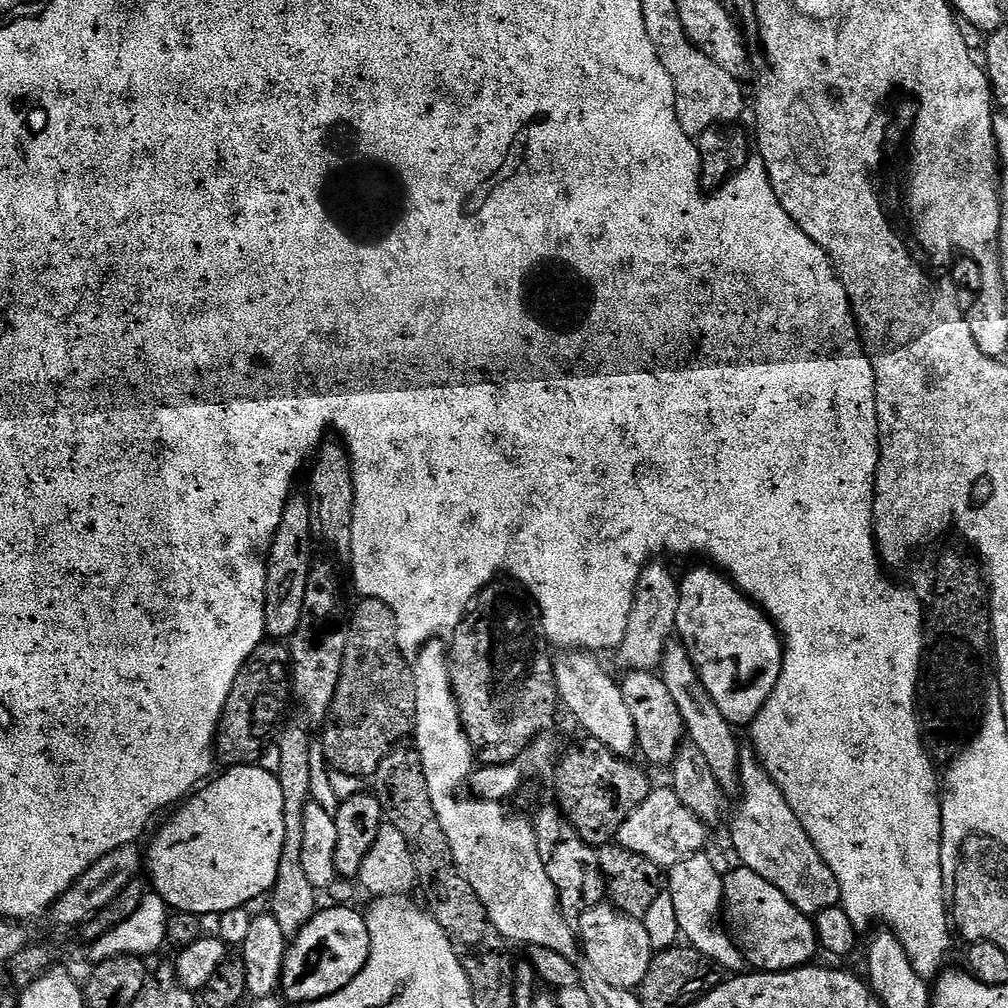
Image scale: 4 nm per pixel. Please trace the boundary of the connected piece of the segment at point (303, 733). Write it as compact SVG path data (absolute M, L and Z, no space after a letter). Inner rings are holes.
M303 723L300 724L290 725L281 734L280 741L278 741L278 736L274 744L274 752L276 748L274 771L282 786L286 834L282 846L282 858L278 858L278 878L274 878L274 886L270 893L270 901L272 900L270 914L278 918L278 926L282 926L282 934L286 934L289 938L300 933L302 926L306 926L306 922L310 922L310 918L318 911L318 905L316 905L318 889L310 883L302 863L302 834L304 833L306 806L313 796L312 740L308 737L307 730L309 729Z

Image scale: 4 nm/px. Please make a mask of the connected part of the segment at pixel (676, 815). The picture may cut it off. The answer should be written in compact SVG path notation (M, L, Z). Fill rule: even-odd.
M657 787L628 815L626 822L622 822L618 833L618 843L626 850L654 862L662 870L684 862L691 856L698 855L705 851L704 843L708 840L709 829L706 825L688 810L679 801L671 787Z

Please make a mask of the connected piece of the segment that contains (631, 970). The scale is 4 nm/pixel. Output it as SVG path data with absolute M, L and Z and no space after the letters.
M608 902L593 904L596 905L581 914L580 928L578 924L578 940L582 945L583 959L594 966L594 970L598 970L606 982L619 988L639 989L642 978L646 978L646 970L650 970L654 955L650 946L650 934L646 934L643 919L628 916Z

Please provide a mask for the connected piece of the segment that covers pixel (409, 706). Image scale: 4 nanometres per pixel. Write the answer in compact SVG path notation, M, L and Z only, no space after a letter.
M364 598L359 602L361 604L350 612L350 631L338 682L338 694L334 694L332 709L322 725L322 731L324 756L332 770L372 778L375 777L378 766L382 766L382 758L386 758L386 754L390 754L397 746L403 745L407 736L409 739L413 735L416 727L416 683L413 665L398 646L394 610L390 610L390 606L386 606L386 602L381 600Z

